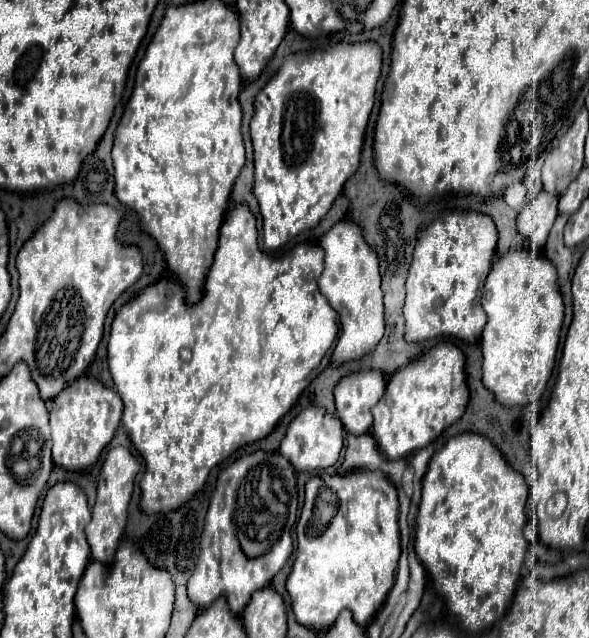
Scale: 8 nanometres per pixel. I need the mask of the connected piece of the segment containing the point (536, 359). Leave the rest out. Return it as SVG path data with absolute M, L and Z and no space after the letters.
M526 248L510 250L496 256L488 280L482 292L482 306L488 314L488 324L484 326L480 348L484 354L482 362L482 382L494 394L496 402L506 408L516 408L536 402L542 396L548 380L556 366L556 354L560 342L560 328L564 320L564 302L556 288L556 268L544 254L534 254Z

